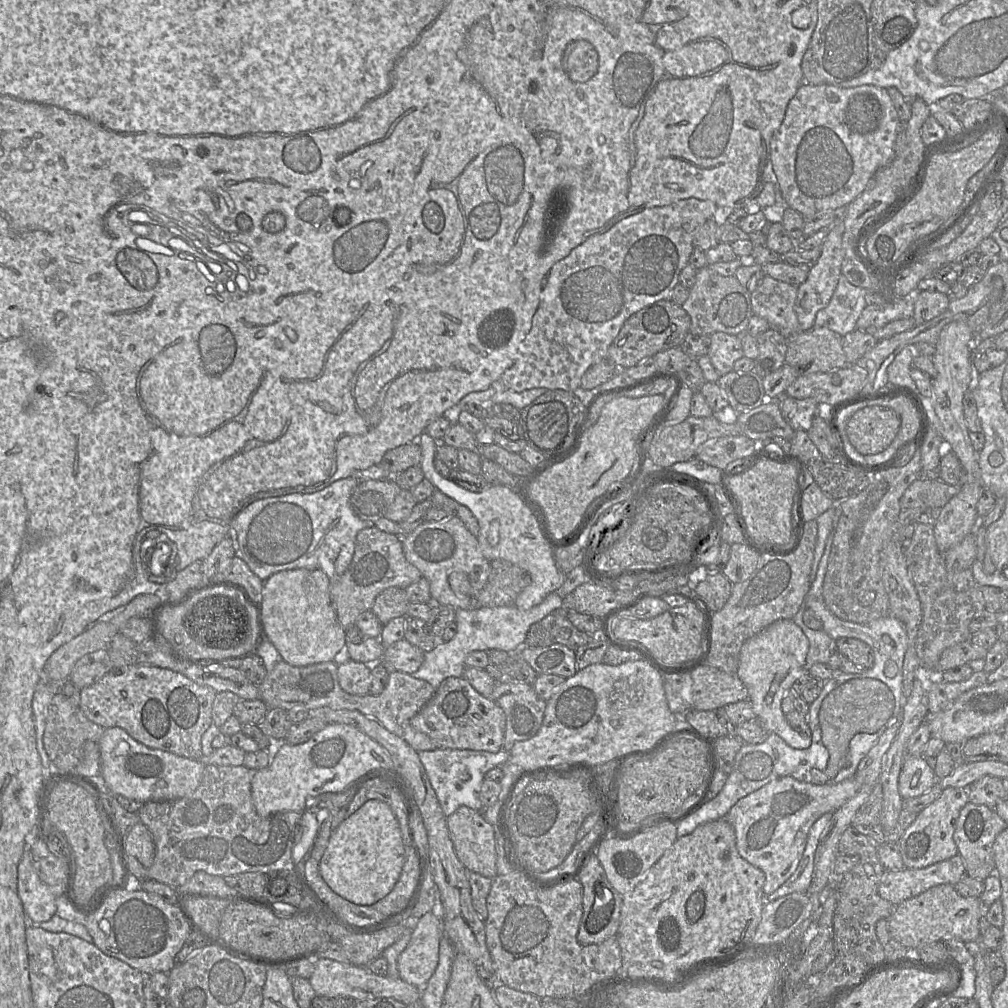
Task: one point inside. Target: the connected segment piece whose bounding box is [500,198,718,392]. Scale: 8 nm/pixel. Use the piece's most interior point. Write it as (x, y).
(587, 296)

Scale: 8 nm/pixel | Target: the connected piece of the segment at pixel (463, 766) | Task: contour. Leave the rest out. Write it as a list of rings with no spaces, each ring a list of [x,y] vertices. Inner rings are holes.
[[[435,749],[420,751],[418,757],[424,766],[430,784],[446,817],[452,815],[459,807],[466,806],[475,811],[483,811],[478,792],[485,774],[493,768],[501,767],[509,760],[509,753],[501,749],[497,753],[458,749]]]

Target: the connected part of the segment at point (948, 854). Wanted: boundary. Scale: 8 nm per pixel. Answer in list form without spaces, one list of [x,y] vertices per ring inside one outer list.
[[[949,787],[924,808],[898,841],[905,868],[918,869],[948,860],[958,854],[953,839],[961,809],[969,802],[968,788]]]

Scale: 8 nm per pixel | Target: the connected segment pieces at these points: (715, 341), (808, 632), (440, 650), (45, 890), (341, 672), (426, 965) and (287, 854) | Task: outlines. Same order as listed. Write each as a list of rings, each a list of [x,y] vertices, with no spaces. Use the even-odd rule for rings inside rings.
[[[713,333],[710,335],[708,356],[720,376],[733,371],[734,363],[744,357],[741,336]]]
[[[804,602],[799,611],[792,618],[809,640],[809,649],[806,656],[805,669],[808,669],[815,663],[827,664],[832,652],[836,650],[835,640],[832,639],[823,630],[813,630],[808,628],[803,622],[803,614],[806,610]]]
[[[558,592],[549,594],[540,604],[529,610],[519,610],[515,605],[503,607],[479,607],[473,610],[456,610],[455,623],[457,631],[448,642],[438,640],[436,646],[424,653],[424,660],[419,670],[411,674],[416,679],[425,680],[435,689],[448,677],[461,677],[465,666],[465,658],[472,651],[488,651],[497,649],[518,652],[524,645],[526,634],[531,625],[542,620],[551,612],[563,608],[563,599]]]
[[[23,852],[22,858],[18,864],[17,890],[25,915],[36,925],[49,921],[56,914],[61,904],[61,897],[57,897],[40,879],[32,864],[31,852]]]
[[[351,659],[339,664],[337,675],[342,690],[350,695],[369,694],[371,686],[371,666]]]
[[[428,912],[419,920],[410,920],[414,924],[411,939],[398,958],[399,978],[421,989],[433,975],[439,960],[439,919]]]
[[[205,765],[198,788],[189,796],[174,801],[144,803],[137,813],[155,844],[155,856],[147,878],[178,888],[198,871],[228,876],[246,872],[294,870],[292,849],[303,812],[277,812],[267,817],[258,815],[251,798],[251,781],[255,771],[245,766]]]

